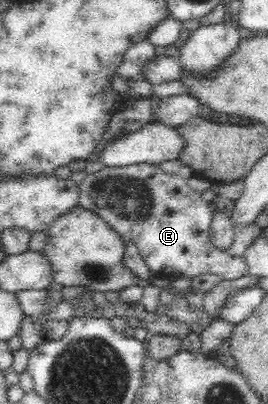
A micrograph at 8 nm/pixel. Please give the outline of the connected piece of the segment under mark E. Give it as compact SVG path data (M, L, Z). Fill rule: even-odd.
M147 162L126 166L104 166L97 173L86 175L80 184L80 207L99 215L107 224L119 231L126 242L134 242L151 275L164 278L192 278L205 273L221 275L224 280L237 279L248 274L247 259L232 257L212 245L210 226L213 222L215 204L205 202L201 193L193 191L188 179L167 174L157 164Z

